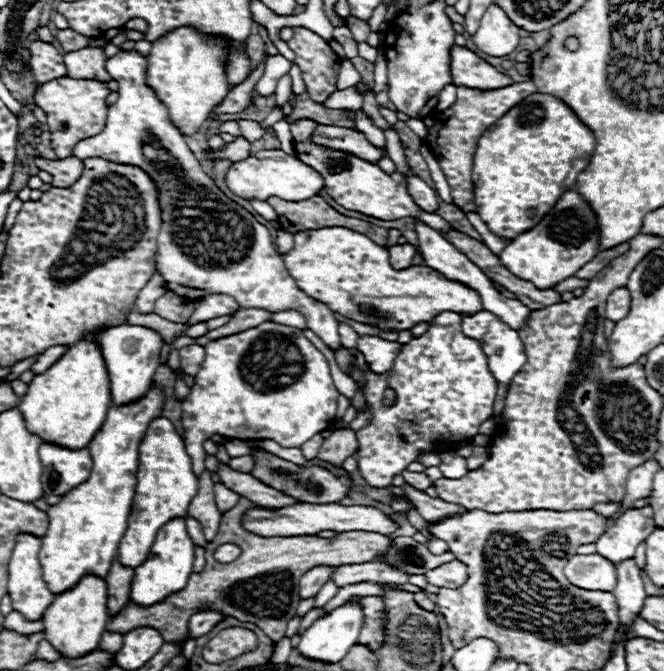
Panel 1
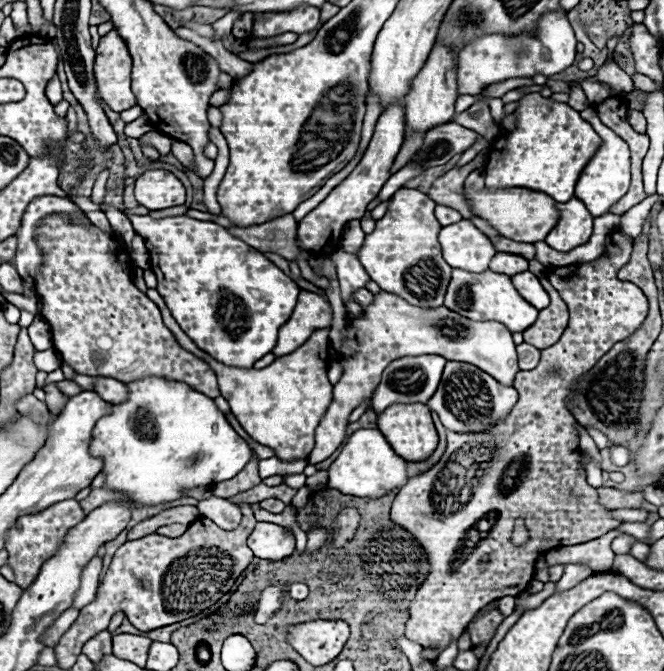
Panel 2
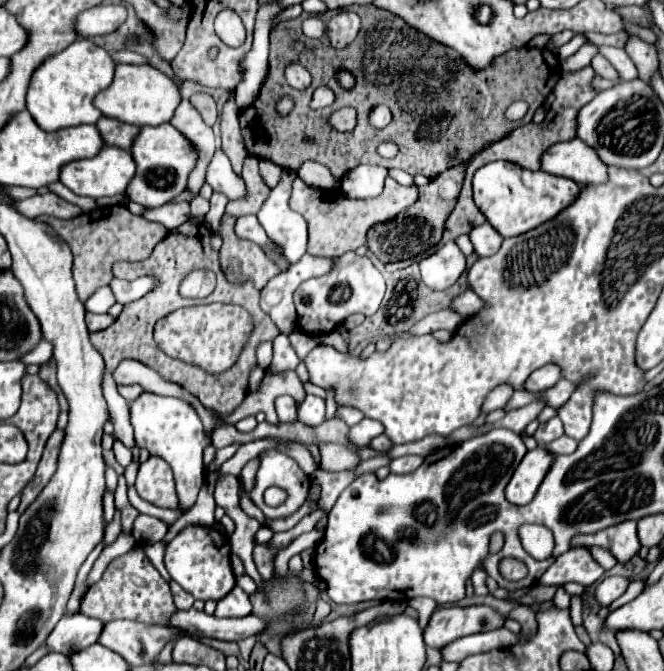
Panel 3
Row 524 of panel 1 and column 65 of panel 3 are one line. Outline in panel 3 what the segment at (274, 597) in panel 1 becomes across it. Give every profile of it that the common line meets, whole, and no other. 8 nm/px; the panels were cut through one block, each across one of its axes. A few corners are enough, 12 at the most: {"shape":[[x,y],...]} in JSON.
{"shape":[[124,204],[40,216],[74,254],[80,298],[140,262],[164,226]]}

